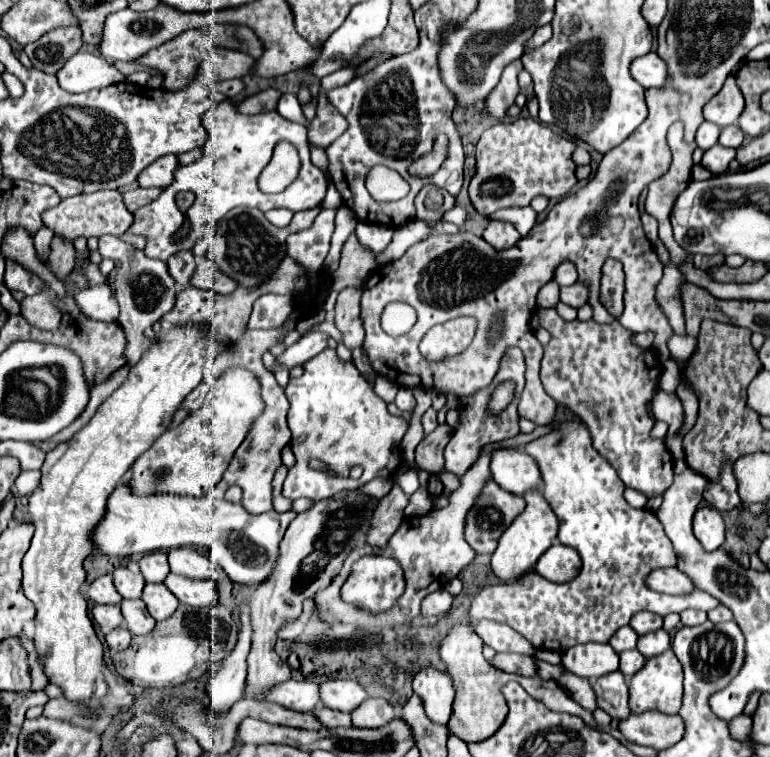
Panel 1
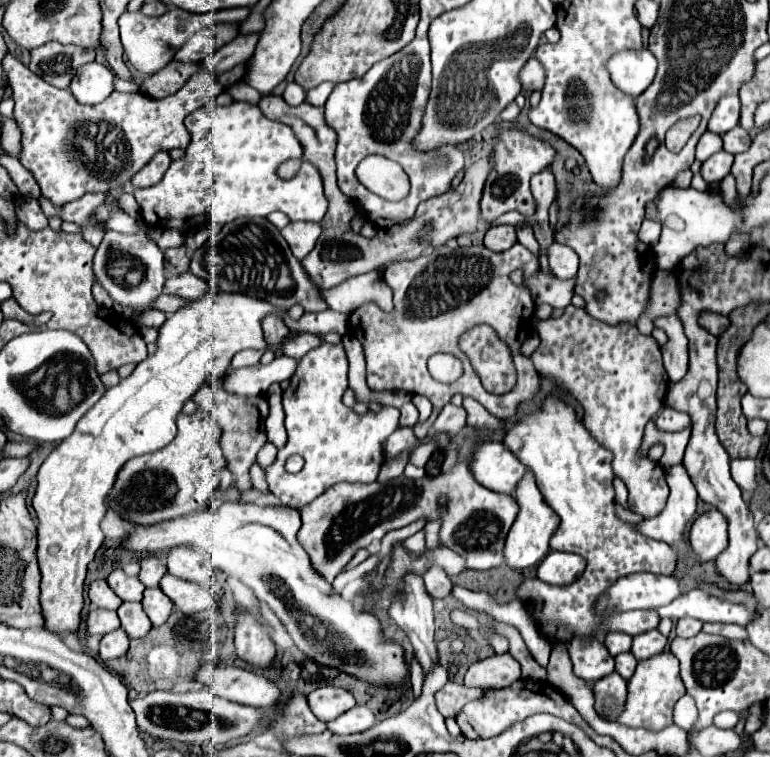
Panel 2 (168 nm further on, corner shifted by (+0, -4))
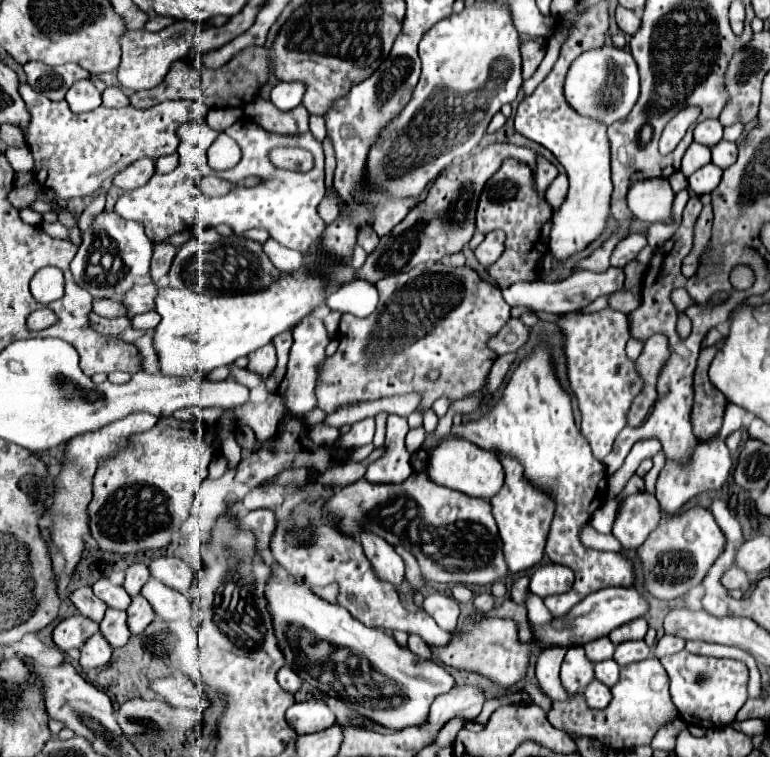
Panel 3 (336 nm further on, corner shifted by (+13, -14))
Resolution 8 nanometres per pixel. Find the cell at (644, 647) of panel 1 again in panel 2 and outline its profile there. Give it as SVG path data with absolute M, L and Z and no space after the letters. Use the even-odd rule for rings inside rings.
M651 630L647 634L639 634L633 638L633 656L637 660L645 660L645 658L651 658L655 654L661 654L667 646L667 638L659 632L659 630Z

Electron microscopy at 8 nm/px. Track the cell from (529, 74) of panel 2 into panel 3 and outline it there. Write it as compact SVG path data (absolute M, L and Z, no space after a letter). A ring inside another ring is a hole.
M528 40L528 42L520 44L520 52L522 52L522 76L524 76L524 80L528 80L540 66L540 62L546 54L546 48L536 40Z

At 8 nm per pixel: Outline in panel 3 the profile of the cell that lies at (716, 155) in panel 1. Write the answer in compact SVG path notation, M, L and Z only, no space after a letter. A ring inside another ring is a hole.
M706 164L704 168L696 170L690 178L688 178L688 186L692 192L700 194L710 194L722 180L722 170L714 164Z

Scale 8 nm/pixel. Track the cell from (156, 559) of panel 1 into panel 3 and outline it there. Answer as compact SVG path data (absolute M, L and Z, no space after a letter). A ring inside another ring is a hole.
M132 564L128 570L126 570L126 582L124 582L124 588L130 596L136 596L140 594L142 586L148 582L150 578L150 570L146 564Z

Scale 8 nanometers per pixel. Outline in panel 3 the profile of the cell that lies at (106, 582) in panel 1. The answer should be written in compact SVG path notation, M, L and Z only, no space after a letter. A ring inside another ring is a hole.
M78 588L76 592L70 594L70 600L74 602L74 606L88 618L92 618L94 622L102 622L104 612L108 606L102 606L102 602L98 602L98 598L94 598L92 588Z

